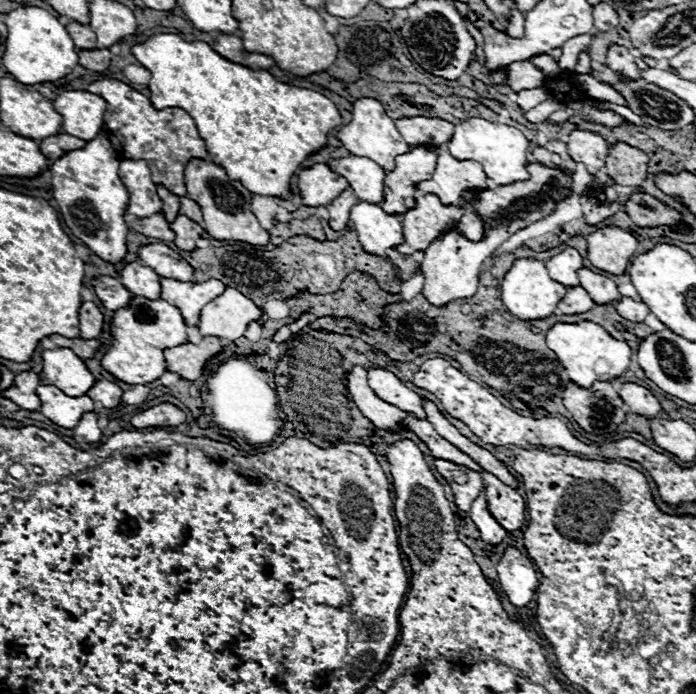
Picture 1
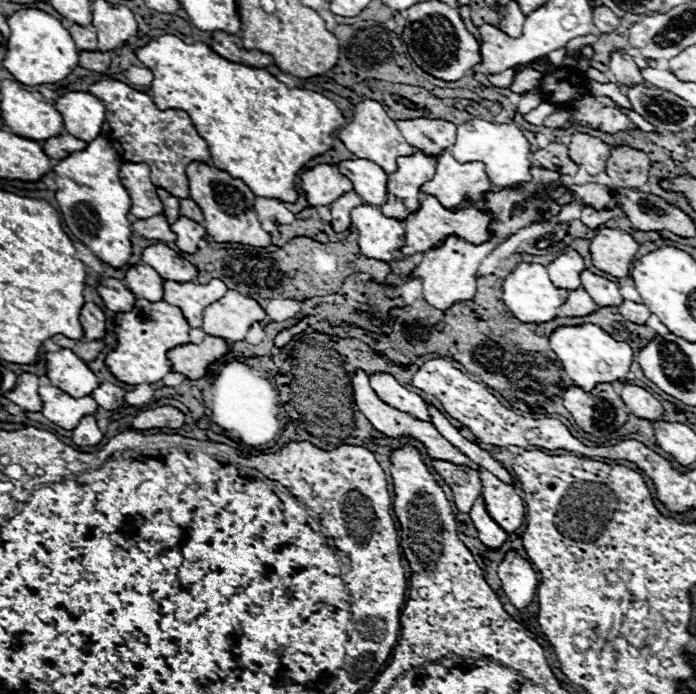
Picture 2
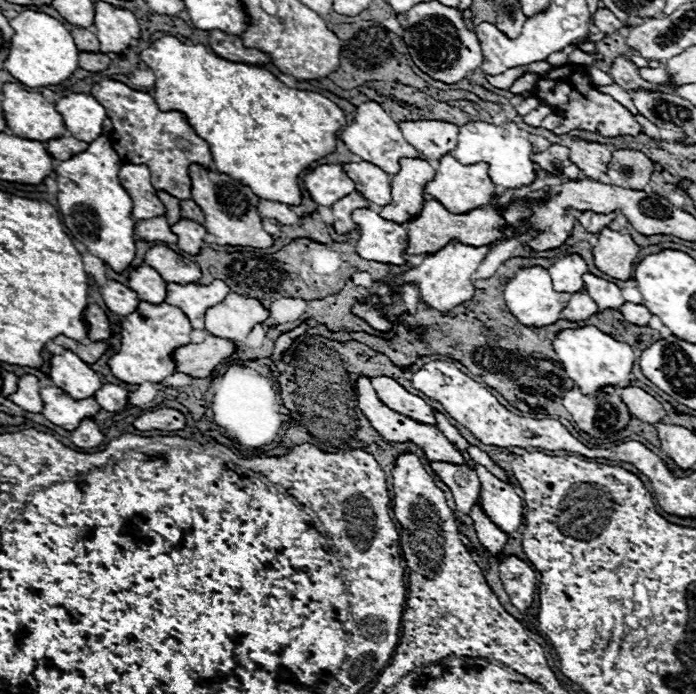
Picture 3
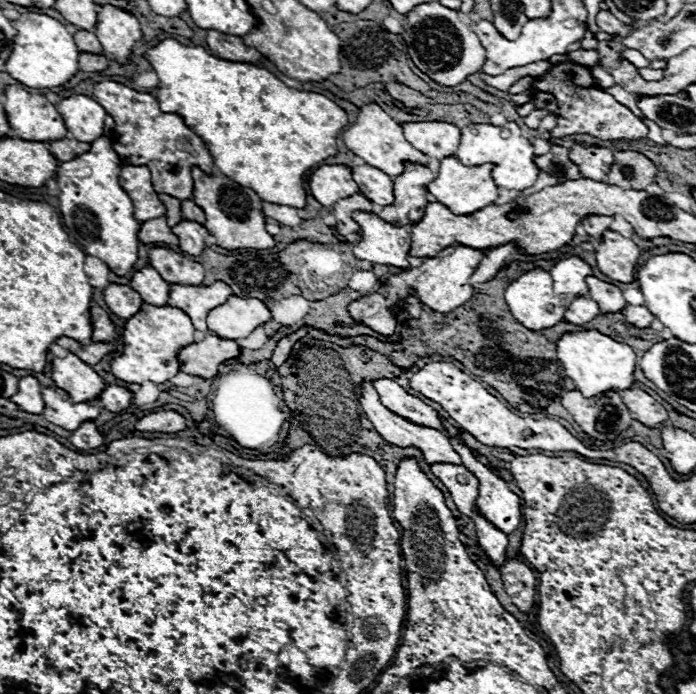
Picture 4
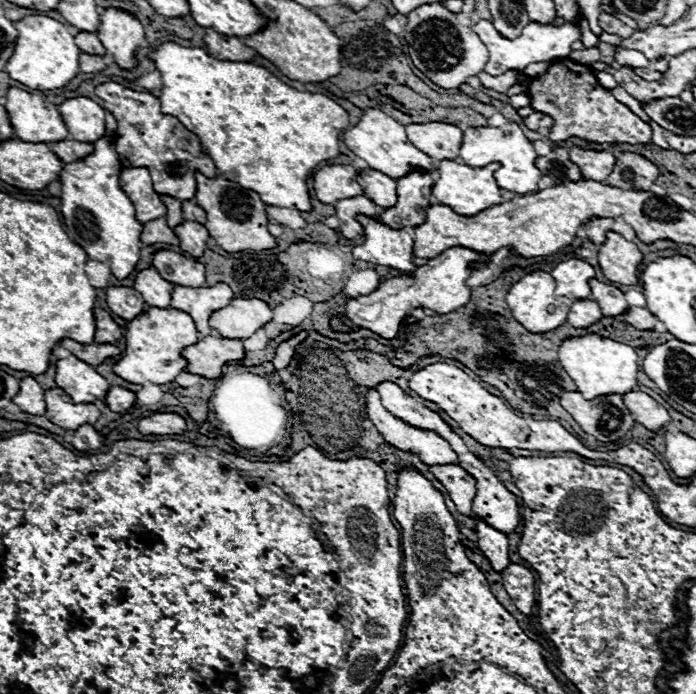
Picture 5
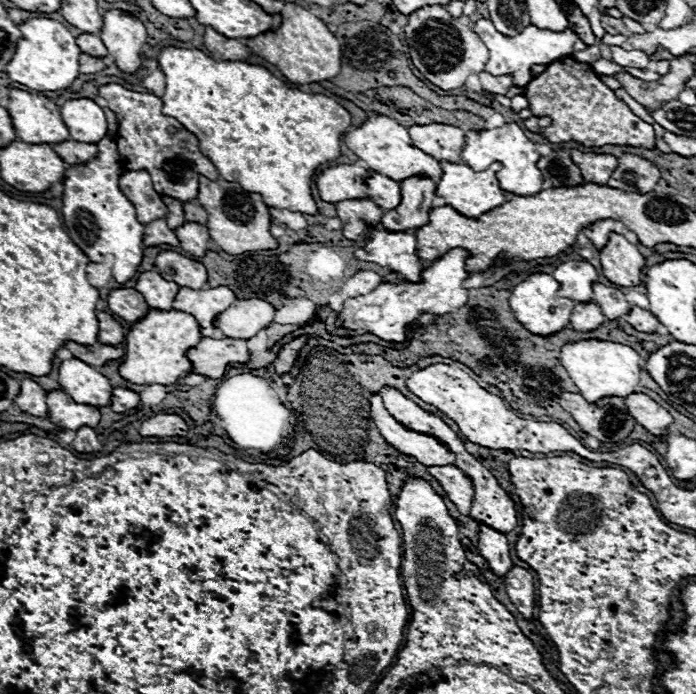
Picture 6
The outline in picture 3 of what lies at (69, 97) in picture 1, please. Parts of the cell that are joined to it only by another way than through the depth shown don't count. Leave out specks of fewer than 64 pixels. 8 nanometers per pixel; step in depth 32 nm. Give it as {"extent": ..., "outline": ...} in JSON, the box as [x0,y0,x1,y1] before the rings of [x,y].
{"extent":[56,92,106,142],"outline":[[[82,92],[68,94],[56,102],[56,110],[62,114],[64,126],[74,138],[90,142],[102,134],[106,110],[94,96]]]}

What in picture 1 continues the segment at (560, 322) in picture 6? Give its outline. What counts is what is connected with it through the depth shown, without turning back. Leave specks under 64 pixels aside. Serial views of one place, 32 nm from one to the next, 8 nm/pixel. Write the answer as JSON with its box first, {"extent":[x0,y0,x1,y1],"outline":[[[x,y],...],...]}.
{"extent":[500,258,566,320],"outline":[[[534,258],[514,260],[512,268],[506,272],[506,276],[500,282],[500,290],[502,290],[502,302],[506,310],[510,310],[520,320],[534,320],[534,318],[550,316],[556,310],[558,300],[566,294],[566,288],[548,276],[544,262],[534,260]]]}

